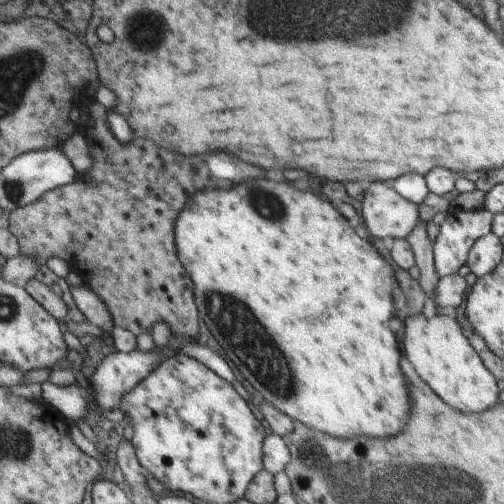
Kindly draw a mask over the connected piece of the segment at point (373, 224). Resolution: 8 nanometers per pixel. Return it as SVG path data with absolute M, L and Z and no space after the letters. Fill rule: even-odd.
M389 182L364 185L363 226L368 237L407 239L419 222L419 206L405 200Z

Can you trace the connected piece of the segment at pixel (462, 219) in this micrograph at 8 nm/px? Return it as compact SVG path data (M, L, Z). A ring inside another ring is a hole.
M450 207L446 212L446 220L440 224L440 230L436 242L433 243L433 258L436 272L442 276L457 274L460 267L468 260L470 248L482 237L491 233L494 214L486 208L479 210L463 210Z

